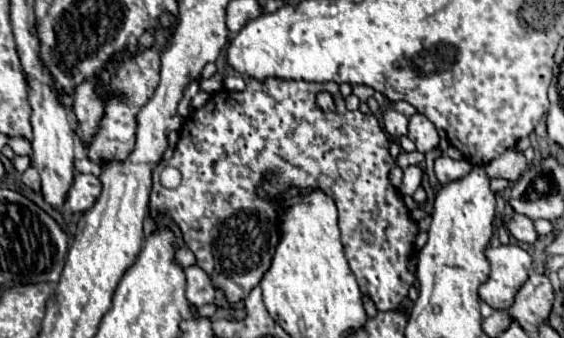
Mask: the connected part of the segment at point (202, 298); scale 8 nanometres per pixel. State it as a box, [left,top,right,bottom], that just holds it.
[184,265,216,307]

